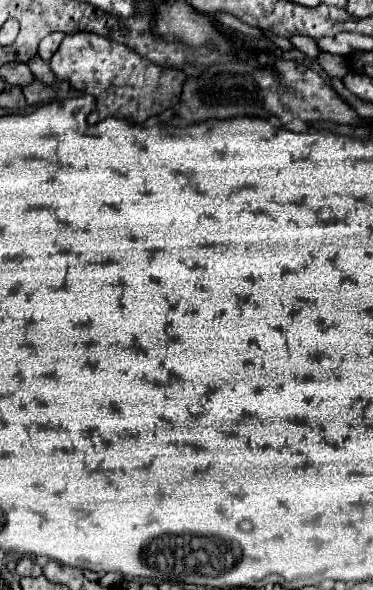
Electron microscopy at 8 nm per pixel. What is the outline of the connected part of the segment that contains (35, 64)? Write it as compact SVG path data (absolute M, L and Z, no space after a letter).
M33 56L33 58L29 60L29 68L31 68L31 72L35 74L35 78L41 80L41 82L45 82L45 84L53 84L53 82L57 80L55 74L51 72L49 64L47 64L41 56Z

